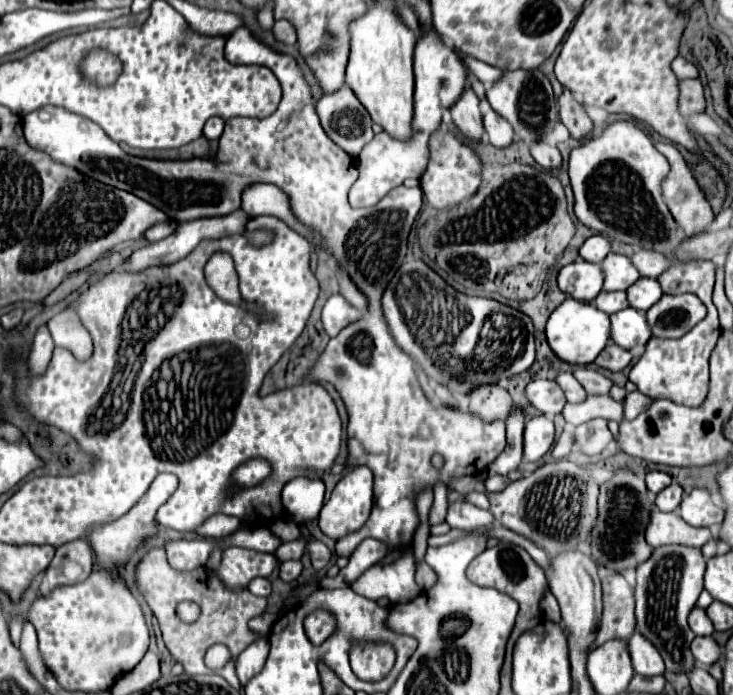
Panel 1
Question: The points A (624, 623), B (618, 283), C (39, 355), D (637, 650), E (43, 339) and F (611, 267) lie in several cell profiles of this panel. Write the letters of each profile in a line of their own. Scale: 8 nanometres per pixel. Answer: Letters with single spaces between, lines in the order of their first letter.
A
B F
C E
D

